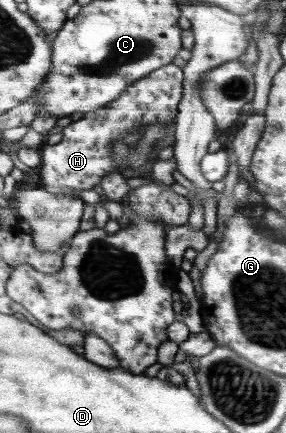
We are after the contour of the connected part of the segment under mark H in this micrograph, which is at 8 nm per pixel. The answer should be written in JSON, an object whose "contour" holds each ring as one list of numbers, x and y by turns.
{"contour":[[174,63,152,71,146,78,133,83,112,103,100,107,82,119,72,121,60,129,62,140,54,145,39,148,41,164,37,169,40,186,46,191,64,195,79,195,80,190,90,190,99,184,102,176,114,172,116,164,110,154,110,140,134,134,138,126,152,126,152,123,176,122,179,105,183,100,184,69]]}

